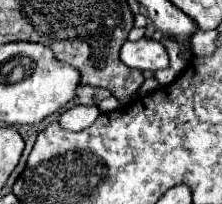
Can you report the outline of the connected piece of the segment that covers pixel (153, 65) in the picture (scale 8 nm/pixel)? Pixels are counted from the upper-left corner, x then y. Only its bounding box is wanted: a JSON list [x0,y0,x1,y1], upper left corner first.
[120,38,168,70]

